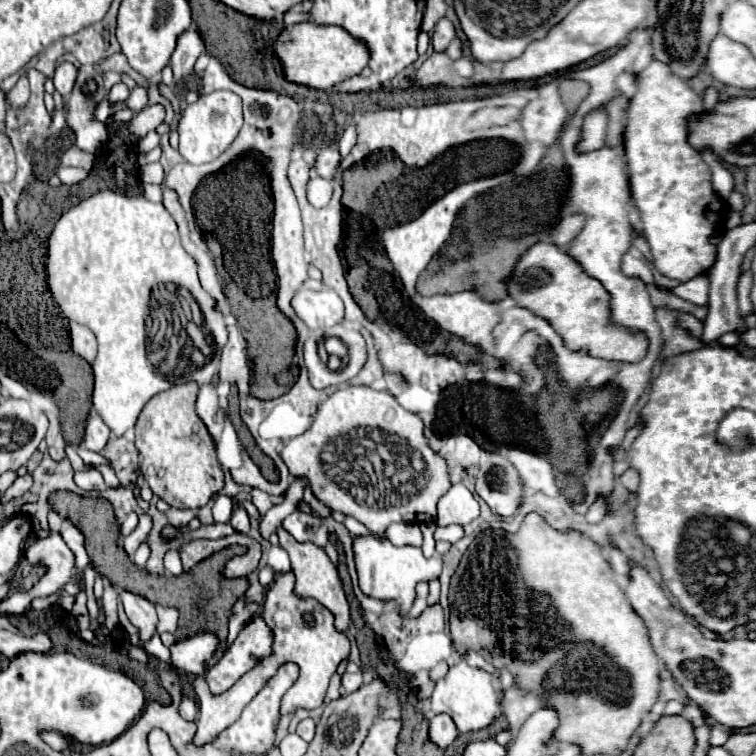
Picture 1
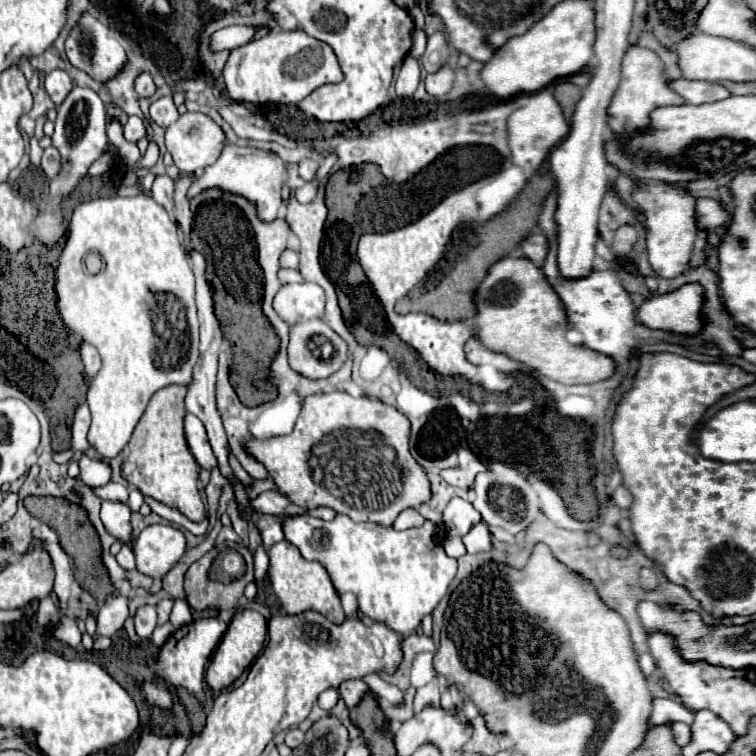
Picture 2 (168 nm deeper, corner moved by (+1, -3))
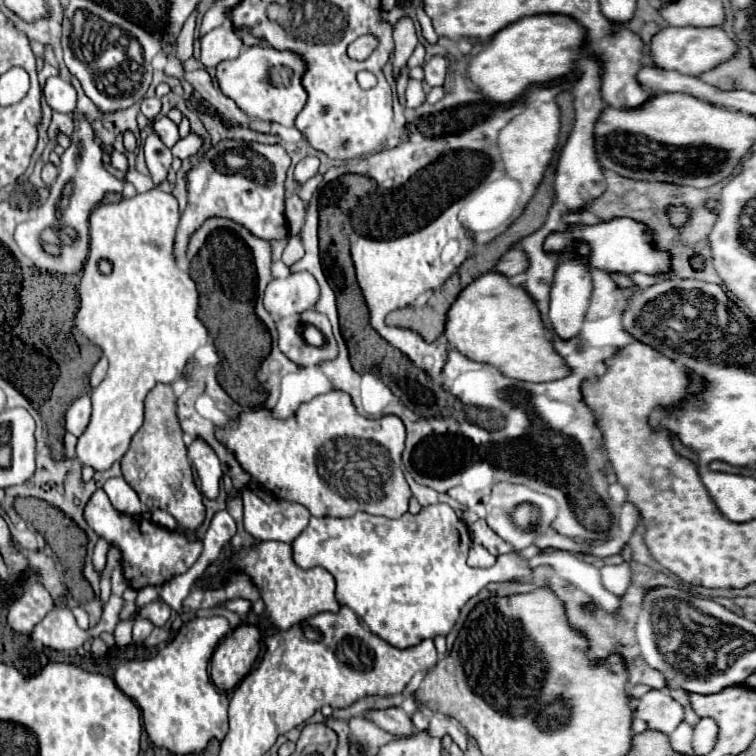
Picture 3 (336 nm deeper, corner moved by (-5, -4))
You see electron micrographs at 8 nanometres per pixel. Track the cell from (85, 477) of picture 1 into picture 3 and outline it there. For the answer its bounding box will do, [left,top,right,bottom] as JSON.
[103,477,143,517]

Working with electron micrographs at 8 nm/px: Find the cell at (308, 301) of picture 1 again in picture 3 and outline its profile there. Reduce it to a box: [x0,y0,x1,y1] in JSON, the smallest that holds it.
[263,273,319,317]

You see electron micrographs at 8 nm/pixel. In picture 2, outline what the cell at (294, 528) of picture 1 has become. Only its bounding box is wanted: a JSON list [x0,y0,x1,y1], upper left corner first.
[285,514,457,636]

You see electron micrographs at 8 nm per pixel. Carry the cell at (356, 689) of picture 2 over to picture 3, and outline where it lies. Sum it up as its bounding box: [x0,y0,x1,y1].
[365,707,411,737]

